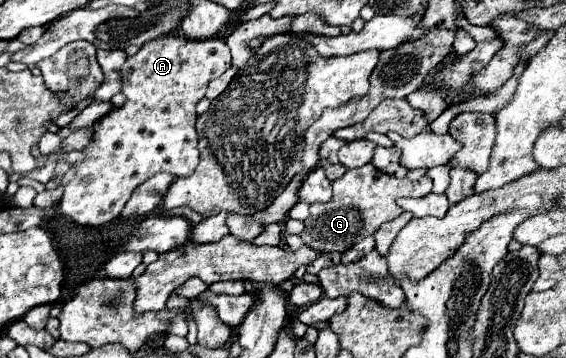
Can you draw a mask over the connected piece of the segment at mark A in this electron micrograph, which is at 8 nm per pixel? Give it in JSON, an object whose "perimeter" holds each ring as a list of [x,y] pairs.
{"perimeter":[[[159,37],[147,41],[123,67],[125,105],[113,109],[91,127],[87,159],[75,167],[75,179],[65,185],[61,211],[89,227],[105,225],[119,217],[133,189],[159,171],[185,177],[199,163],[195,105],[205,97],[211,79],[231,67],[231,53],[223,39],[185,41],[185,37]]]}

